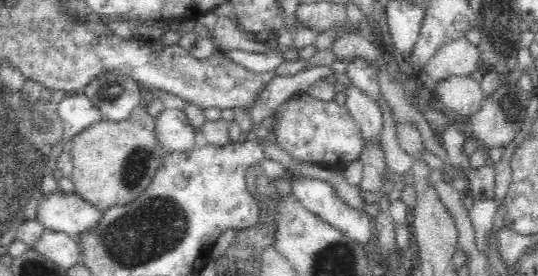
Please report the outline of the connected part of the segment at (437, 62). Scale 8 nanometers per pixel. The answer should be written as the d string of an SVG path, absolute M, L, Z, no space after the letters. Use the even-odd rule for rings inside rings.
M466 36L447 41L426 63L422 80L428 85L451 75L471 74L479 60L477 46Z

